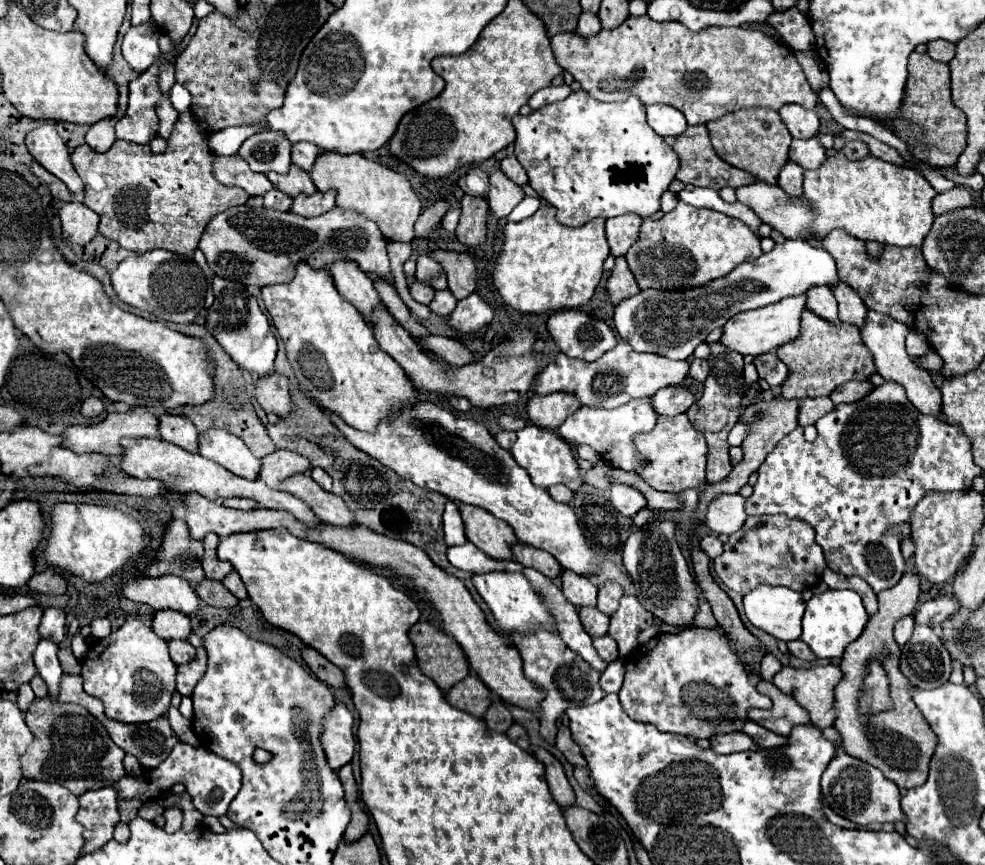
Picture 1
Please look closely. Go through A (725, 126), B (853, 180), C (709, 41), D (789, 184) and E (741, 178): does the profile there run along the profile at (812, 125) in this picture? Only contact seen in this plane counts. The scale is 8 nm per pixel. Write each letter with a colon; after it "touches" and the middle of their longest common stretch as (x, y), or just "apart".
A: touches (785, 124)
B: apart
C: touches (797, 104)
D: apart
E: apart

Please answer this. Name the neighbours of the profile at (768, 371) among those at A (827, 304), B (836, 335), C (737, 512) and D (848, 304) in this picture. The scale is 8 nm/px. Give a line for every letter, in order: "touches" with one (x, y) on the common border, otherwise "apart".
A: apart
B: touches (787, 368)
C: apart
D: apart

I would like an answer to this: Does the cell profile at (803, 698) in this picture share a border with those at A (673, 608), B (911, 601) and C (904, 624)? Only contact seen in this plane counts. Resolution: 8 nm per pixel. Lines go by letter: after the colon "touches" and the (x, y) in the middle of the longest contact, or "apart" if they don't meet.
A: apart
B: touches (833, 695)
C: apart

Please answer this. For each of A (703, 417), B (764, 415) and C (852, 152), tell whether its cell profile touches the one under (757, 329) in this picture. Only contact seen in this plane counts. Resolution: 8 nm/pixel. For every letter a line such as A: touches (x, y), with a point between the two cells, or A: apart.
A: touches (730, 348)
B: apart
C: apart

